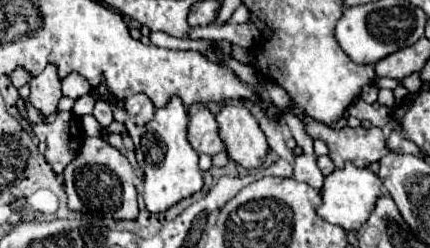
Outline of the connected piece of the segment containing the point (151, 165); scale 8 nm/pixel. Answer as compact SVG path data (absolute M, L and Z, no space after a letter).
M174 96L164 108L156 108L154 118L148 124L130 128L130 136L136 146L136 158L144 170L144 202L146 208L154 214L172 208L184 198L190 198L204 186L202 172L198 168L198 154L186 140L186 126L186 106L180 98Z

